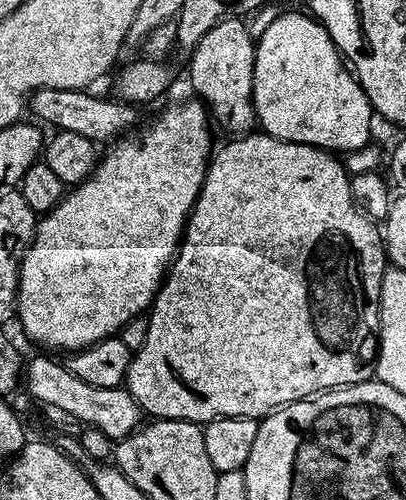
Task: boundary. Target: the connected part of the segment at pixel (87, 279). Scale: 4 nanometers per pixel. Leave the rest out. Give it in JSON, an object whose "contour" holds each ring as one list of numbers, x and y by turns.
{"contour":[[189,100,182,101,179,105,168,106,151,123,150,129,140,130,141,128,139,128,137,131,127,132,117,138,107,148,111,149,104,153,98,164,94,166,94,172,86,180,73,186,55,209,41,214,37,218,34,237,30,241,30,246,26,248,26,254,22,256,22,266,18,272,18,303,16,306,17,324,22,324,23,331,36,344,47,345,50,349,70,349,69,351,86,349,98,341,103,341,106,337,115,336,123,325,128,324,134,317,143,316,153,305,158,288,162,286,162,279,166,276,166,270,170,268,170,263,177,254,182,235,186,231,186,220,190,218,198,192,202,190,202,184,206,178,206,167,210,164,212,156,212,145,210,149,212,121,208,116,208,110,201,101]]}

